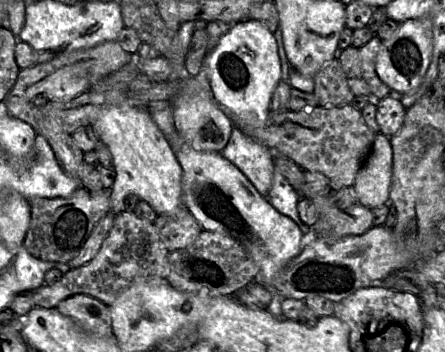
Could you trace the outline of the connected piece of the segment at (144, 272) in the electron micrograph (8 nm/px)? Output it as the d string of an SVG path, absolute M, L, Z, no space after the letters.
M134 212L117 214L113 226L97 255L87 264L71 269L52 284L32 291L34 307L55 308L64 299L76 295L89 295L111 305L119 295L138 280L164 279L169 275L169 250L160 239L154 222L141 219Z

